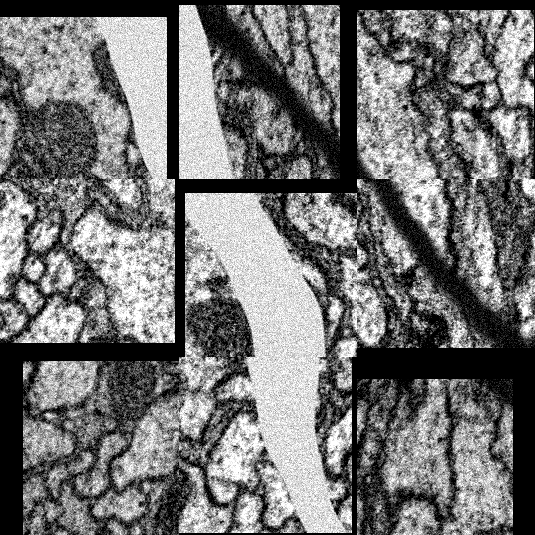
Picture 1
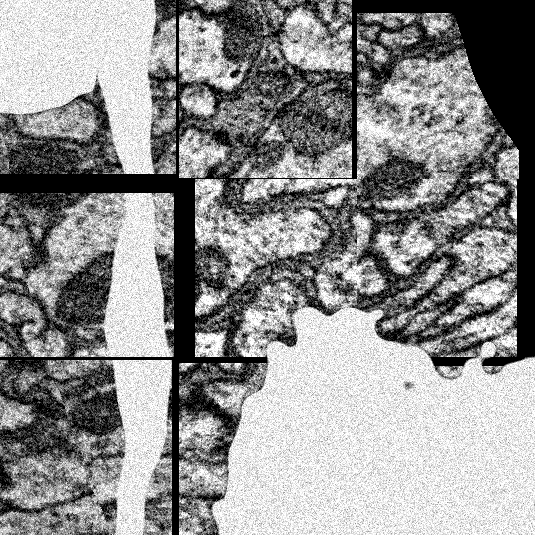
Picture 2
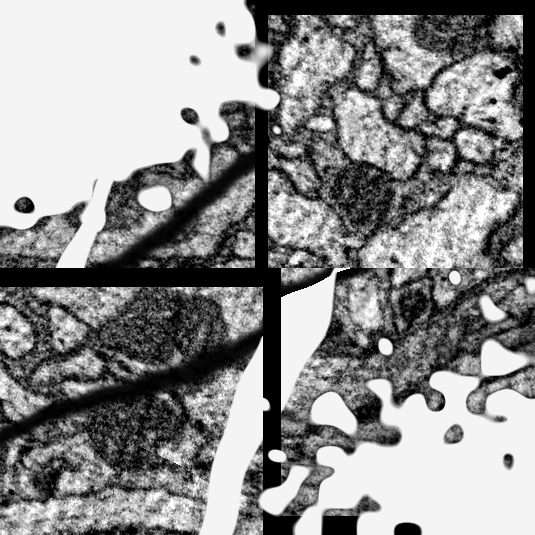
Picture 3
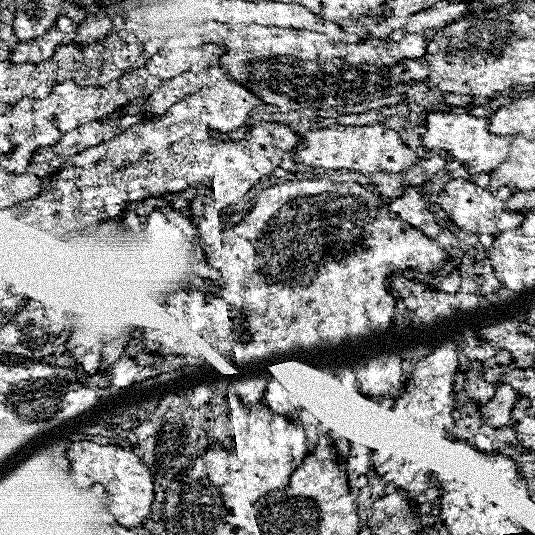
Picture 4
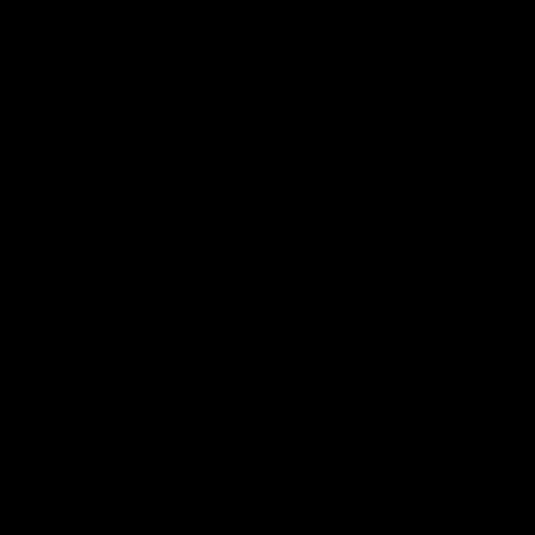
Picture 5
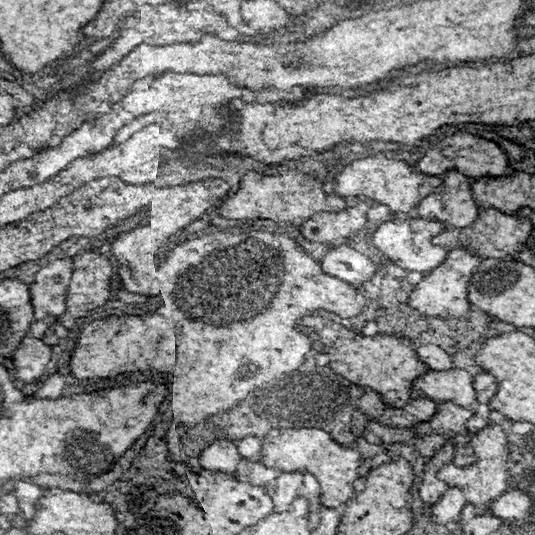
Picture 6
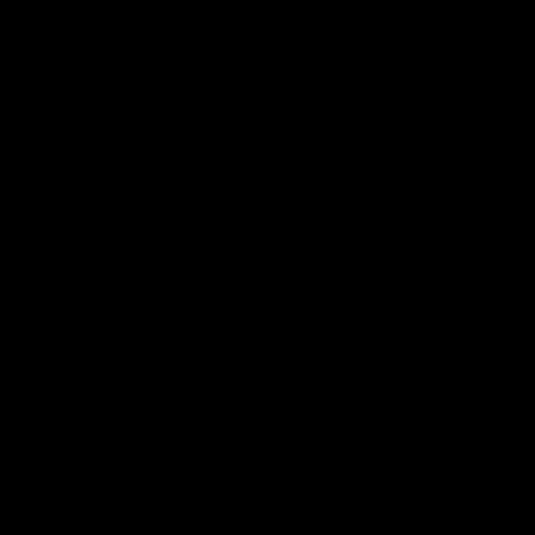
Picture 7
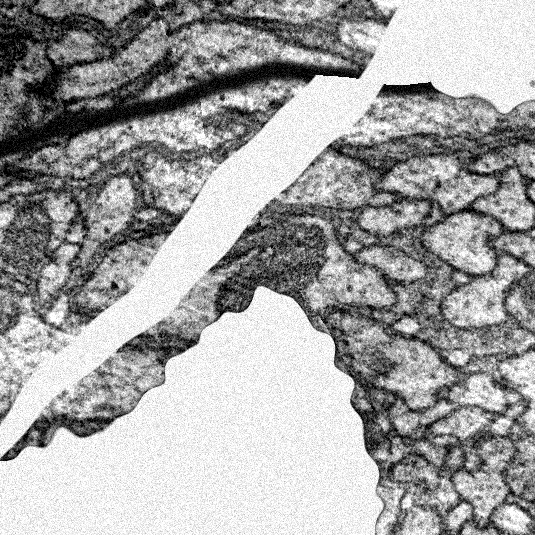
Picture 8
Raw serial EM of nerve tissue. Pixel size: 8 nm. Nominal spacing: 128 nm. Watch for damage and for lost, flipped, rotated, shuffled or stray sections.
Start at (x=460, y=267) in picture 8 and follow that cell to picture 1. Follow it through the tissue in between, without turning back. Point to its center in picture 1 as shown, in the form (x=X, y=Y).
(x=232, y=466)

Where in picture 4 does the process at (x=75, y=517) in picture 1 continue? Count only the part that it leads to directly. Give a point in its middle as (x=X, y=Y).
(x=503, y=335)

